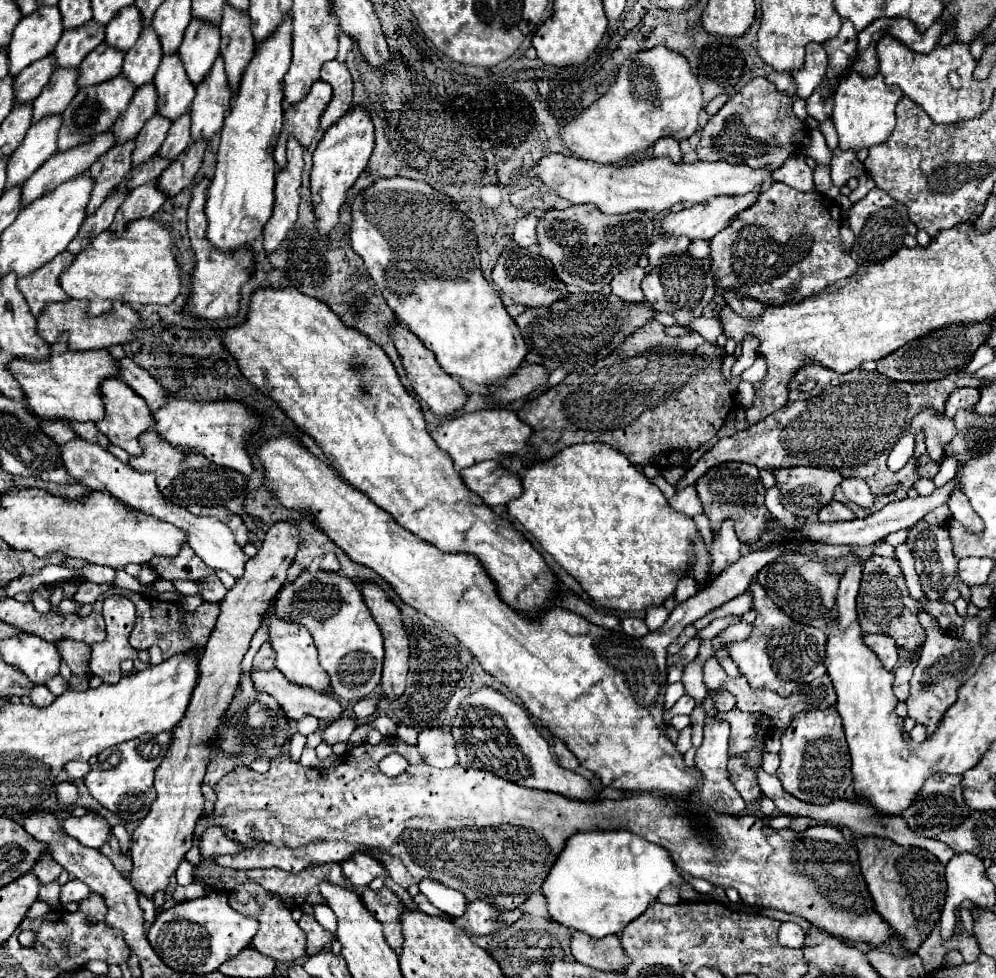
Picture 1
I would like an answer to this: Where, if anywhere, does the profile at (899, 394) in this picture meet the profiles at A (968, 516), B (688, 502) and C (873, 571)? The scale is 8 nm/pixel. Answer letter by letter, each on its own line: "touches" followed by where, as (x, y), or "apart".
A: apart
B: touches (685, 486)
C: apart

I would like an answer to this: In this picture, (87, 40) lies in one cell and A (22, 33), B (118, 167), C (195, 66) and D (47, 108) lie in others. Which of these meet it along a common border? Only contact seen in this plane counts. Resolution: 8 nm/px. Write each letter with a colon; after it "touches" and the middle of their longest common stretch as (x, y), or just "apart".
A: touches (57, 42)
B: apart
C: apart
D: touches (66, 68)

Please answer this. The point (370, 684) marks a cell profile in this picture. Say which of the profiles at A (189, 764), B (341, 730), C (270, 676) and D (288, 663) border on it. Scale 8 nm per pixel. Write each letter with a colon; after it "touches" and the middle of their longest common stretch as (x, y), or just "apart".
A: touches (276, 594)
B: apart
C: touches (336, 697)
D: touches (313, 642)

